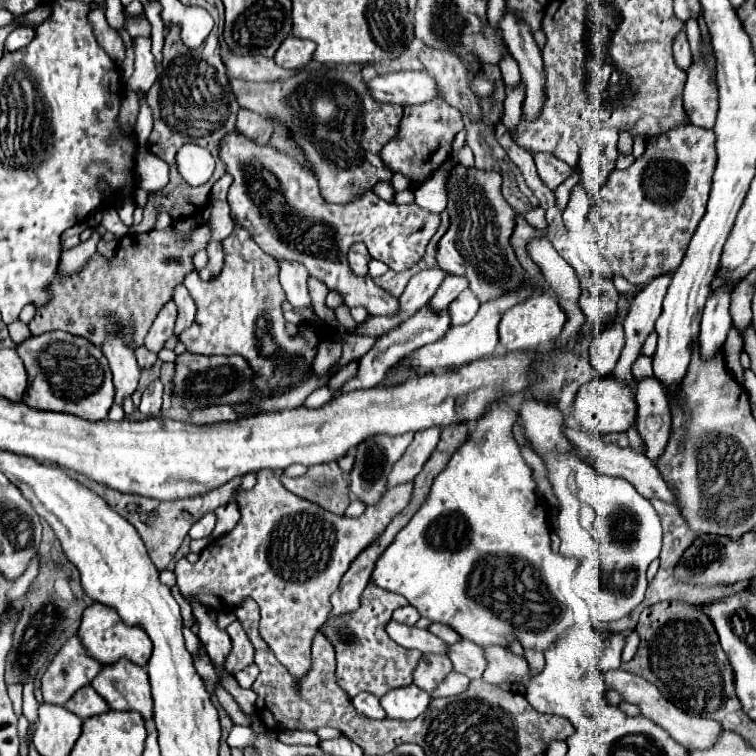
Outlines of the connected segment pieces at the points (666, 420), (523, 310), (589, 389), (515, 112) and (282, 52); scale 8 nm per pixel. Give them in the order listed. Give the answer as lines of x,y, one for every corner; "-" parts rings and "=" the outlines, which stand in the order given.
646,377
636,385
638,403
638,433
644,437
648,457
654,461
662,451
670,435
670,409
664,385
656,377
=
542,293
538,297
530,297
524,303
508,309
498,325
498,335
500,335
500,345
508,351
528,351
528,349
538,349
550,341
554,341
562,327
566,323
566,315
560,309
556,297
=
594,377
578,389
576,399
572,403
572,417
578,421
582,431
594,437
606,433
624,433
636,417
634,389
620,385
620,381
616,381
614,377
=
520,81
516,87
506,87
506,101
504,101
504,114
501,122
506,125
509,131
515,129
522,115
522,103
524,103
524,81
=
288,35
282,41
280,49
276,51
274,61
284,69
298,69
298,67
304,67
304,65
308,65
312,61
314,49
316,49
316,45
312,41

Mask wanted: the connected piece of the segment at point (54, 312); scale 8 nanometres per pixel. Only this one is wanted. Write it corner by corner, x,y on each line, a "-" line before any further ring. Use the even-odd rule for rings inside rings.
200,225
192,235
190,241
178,241
172,235
172,229
166,231
148,231
148,233
128,233
120,239
116,255
110,263
98,253
94,253
88,263
80,269
80,273
62,275
56,271
56,277
48,289
52,295
48,305
42,305
34,319
28,323
32,335
40,335
52,329
62,329
68,333
90,337
92,343
100,347
104,341
104,317
116,317
120,325
124,325
128,345
138,347
144,345
144,339
156,319
156,313
164,305
164,301
172,299
172,291
178,283
182,283
184,275
194,269
192,255
202,251
210,241
210,229
-
128,323
134,323
136,337
128,335

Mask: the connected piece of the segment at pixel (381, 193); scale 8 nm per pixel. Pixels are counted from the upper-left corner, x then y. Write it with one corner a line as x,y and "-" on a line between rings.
378,181
378,183
372,187
372,191
374,191
378,197
386,199
386,201
392,201
392,197
394,197
394,189
390,187
388,181

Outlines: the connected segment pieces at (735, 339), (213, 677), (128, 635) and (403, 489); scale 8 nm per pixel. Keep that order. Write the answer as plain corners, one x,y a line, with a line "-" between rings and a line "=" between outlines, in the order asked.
732,326
725,342
724,354
728,369
730,369
730,372
740,384
744,382
744,368
740,363
740,353
742,350
742,338
737,329
=
204,657
196,659
196,661
194,661
194,665
196,665
196,671
198,671
198,675
202,677
202,681
204,681
206,689
214,695
214,689
216,689
216,685
218,685
218,675
216,675
214,667
210,667
210,663
208,663
208,661
204,661
=
94,603
84,611
82,623
78,627
80,643
84,645
88,657
96,659
100,665
112,665
120,659
128,659
140,667
144,667
152,653
152,643
148,641
148,635
142,629
132,629
124,625
114,609
108,609
106,605
=
262,469
256,473
256,485
250,491
238,493
238,509
240,509
240,521
238,525
216,539
200,553
198,563
188,563
186,559
180,559
176,563
176,585
188,599
190,595
196,595
204,605
208,605
212,611
232,611
244,597
252,597
260,605
260,635
268,643
268,647
274,651
274,655
284,663
284,667
290,671
294,679
304,677
312,669
312,657
310,657
310,645
312,639
318,633
318,627
328,619
332,605
330,595
338,589
340,577
348,571
348,565
354,561
354,557
368,547
368,543
376,541
378,535
384,531
384,527
392,521
394,515
398,515
410,501
414,483
404,483
390,487
382,501
378,505
366,507
366,511
358,519
350,517
336,517
334,513
328,513
326,509
320,509
320,505
312,505
312,501
304,501
302,497
296,497
294,493
288,493
284,485
280,485
280,479
270,469

